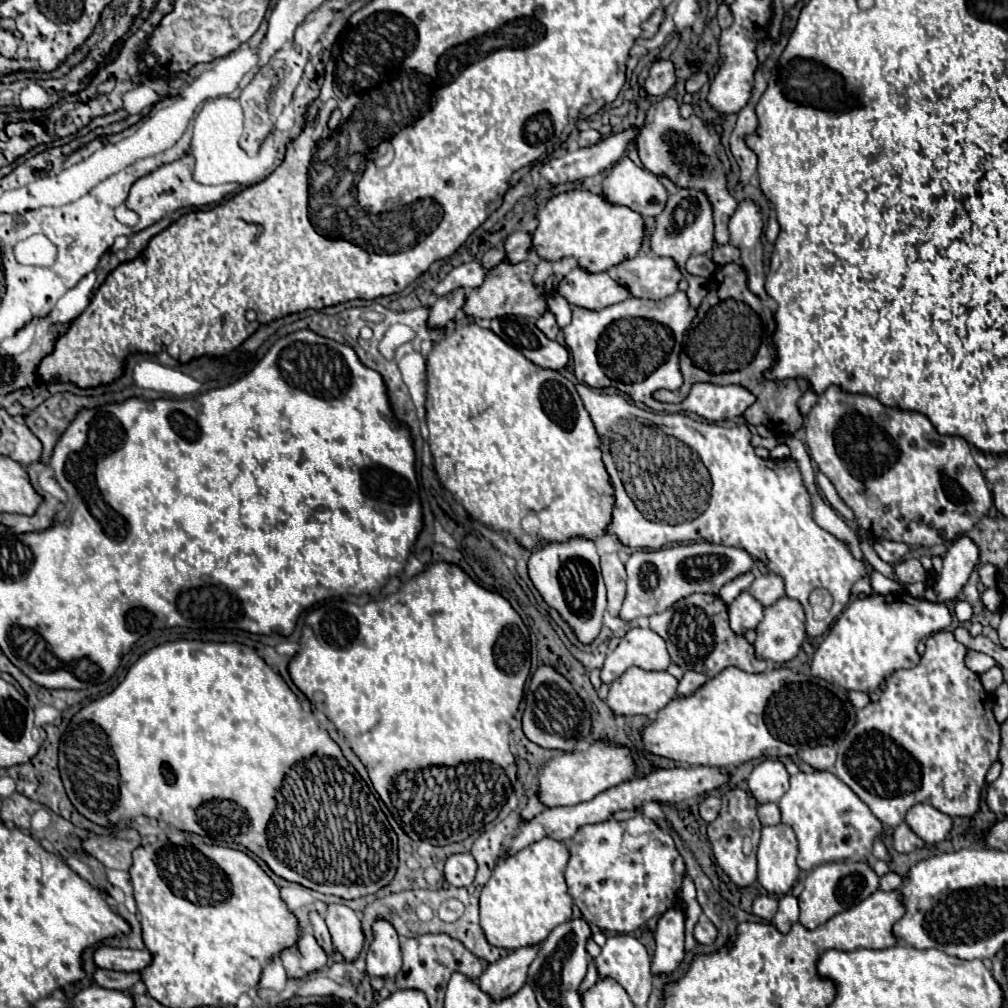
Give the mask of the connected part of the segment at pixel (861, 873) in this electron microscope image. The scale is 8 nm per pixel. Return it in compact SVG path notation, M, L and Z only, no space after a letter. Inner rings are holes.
M866 862L820 864L808 874L808 878L804 882L804 890L798 896L800 924L808 930L814 930L816 926L824 924L832 916L836 916L838 912L844 912L844 910L860 904L862 900L866 900L876 890L878 890L878 876L874 874L874 870Z

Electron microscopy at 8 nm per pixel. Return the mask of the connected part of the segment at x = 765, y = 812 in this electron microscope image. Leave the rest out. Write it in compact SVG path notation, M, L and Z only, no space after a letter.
M758 804L758 818L762 826L776 826L780 824L780 810L778 804Z

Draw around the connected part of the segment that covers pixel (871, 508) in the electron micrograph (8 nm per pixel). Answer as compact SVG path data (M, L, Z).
M830 386L824 394L818 396L818 402L814 404L814 408L810 410L810 414L804 420L804 430L806 430L806 444L810 448L810 456L816 462L816 466L830 478L830 482L834 484L838 496L844 500L844 504L854 512L854 518L858 522L858 526L868 532L874 534L874 518L884 518L884 540L894 540L894 542L904 542L908 546L936 546L936 544L946 544L946 542L954 542L958 538L958 534L968 532L976 522L980 522L980 518L984 518L992 506L992 494L986 486L986 480L978 468L978 464L972 458L970 446L964 438L960 436L942 436L938 432L934 432L934 426L930 424L930 420L924 414L918 412L904 412L900 408L888 408L884 404L880 404L876 398L870 396L854 396L854 394L846 394L842 392L838 386Z

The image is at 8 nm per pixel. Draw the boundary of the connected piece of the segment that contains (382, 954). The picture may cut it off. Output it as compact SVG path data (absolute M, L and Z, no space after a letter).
M386 920L374 922L372 928L374 928L374 940L370 944L366 958L366 974L380 976L386 982L394 982L402 966L398 934Z

